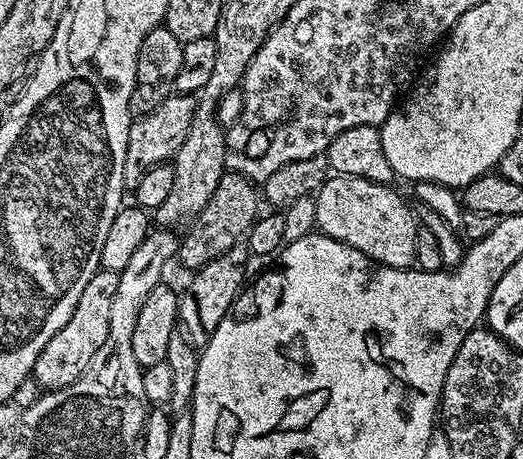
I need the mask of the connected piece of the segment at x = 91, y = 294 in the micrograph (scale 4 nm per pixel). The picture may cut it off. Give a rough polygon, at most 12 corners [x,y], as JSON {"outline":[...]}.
{"outline":[[117,271],[84,285],[36,357],[43,392],[72,385],[108,341]]}

